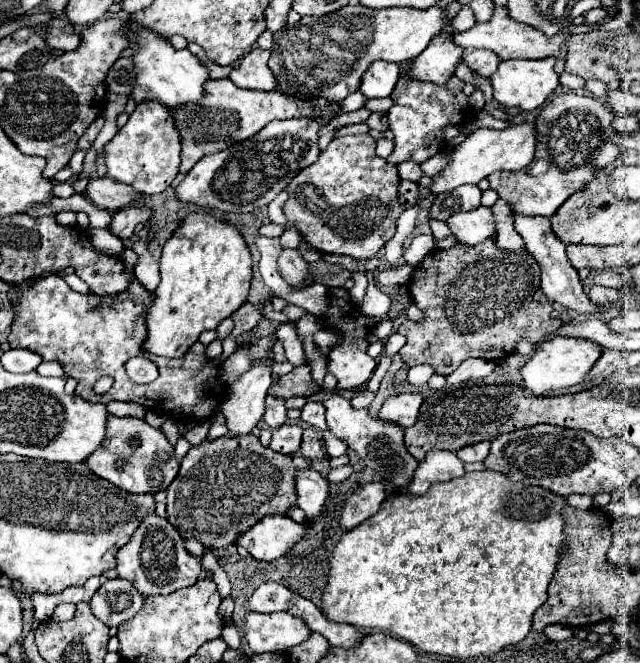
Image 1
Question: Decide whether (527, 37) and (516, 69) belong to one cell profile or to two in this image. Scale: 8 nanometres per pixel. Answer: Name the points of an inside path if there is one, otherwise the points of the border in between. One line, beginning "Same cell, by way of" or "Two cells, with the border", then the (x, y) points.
Two cells, with the border (500, 61), (510, 59), (542, 60), (543, 58), (555, 57), (557, 59), (557, 63), (555, 64), (554, 69), (555, 72), (559, 75)

